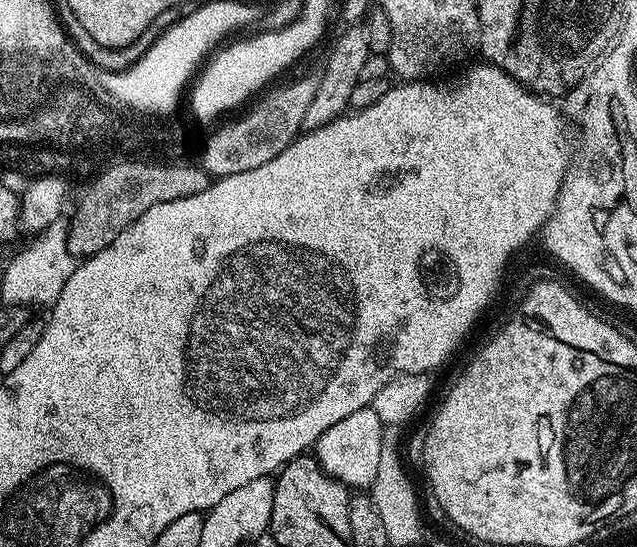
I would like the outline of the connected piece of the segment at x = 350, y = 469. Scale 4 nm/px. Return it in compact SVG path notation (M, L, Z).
M372 406L347 415L345 419L329 427L317 439L313 449L315 458L322 469L335 481L348 488L370 488L377 477L377 468L381 459L381 443L385 426Z

